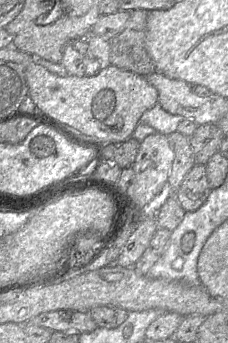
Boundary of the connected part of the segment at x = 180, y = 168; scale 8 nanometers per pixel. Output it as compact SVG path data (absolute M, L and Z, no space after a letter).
M178 131L166 136L174 151L174 160L168 176L168 187L171 191L176 191L186 174L195 165L194 155L189 143L189 137Z

